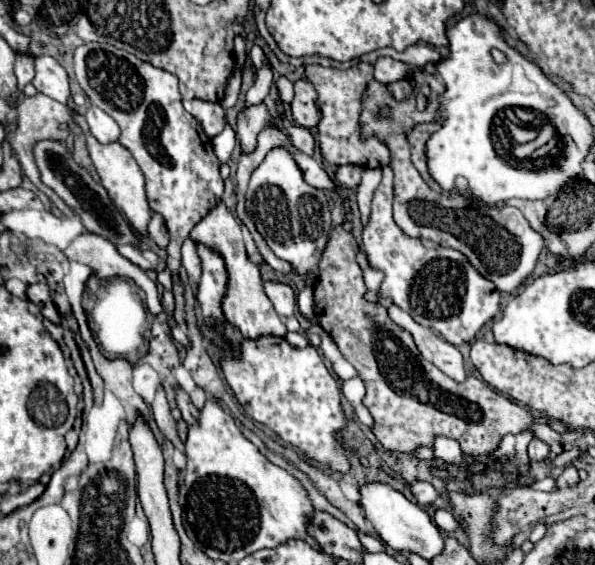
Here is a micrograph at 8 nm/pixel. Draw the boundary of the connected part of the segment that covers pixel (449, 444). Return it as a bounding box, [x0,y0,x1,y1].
[434,437,464,465]

